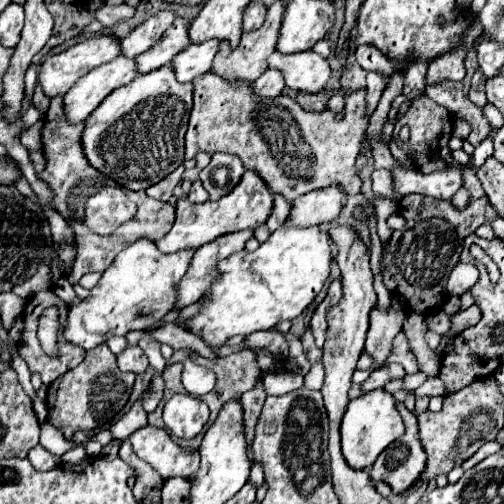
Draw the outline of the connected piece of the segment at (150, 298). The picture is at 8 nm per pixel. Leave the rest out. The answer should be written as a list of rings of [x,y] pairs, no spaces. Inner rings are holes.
[[[138,240],[124,248],[90,290],[88,298],[78,306],[70,306],[64,326],[66,342],[88,352],[110,336],[126,336],[130,330],[148,330],[158,324],[176,302],[176,284],[188,268],[188,258],[192,258],[192,252],[160,254],[150,240]]]

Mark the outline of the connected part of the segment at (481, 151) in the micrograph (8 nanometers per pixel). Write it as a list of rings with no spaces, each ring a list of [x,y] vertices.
[[[486,140],[486,142],[482,142],[476,150],[474,150],[474,154],[472,154],[472,158],[470,158],[470,168],[480,168],[490,156],[492,156],[492,152],[494,152],[494,146],[492,146],[492,140]]]

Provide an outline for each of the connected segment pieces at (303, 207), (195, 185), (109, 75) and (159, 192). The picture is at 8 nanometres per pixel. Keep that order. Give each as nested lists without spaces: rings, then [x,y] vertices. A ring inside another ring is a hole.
[[[328,186],[296,198],[284,226],[318,226],[322,222],[332,222],[342,210],[342,196],[342,188]]]
[[[200,180],[192,182],[192,188],[190,188],[190,192],[188,192],[188,200],[190,200],[190,202],[206,202],[206,200],[208,200],[208,192],[204,192]]]
[[[126,56],[106,62],[82,76],[64,96],[64,114],[70,124],[84,122],[92,110],[116,88],[136,78],[136,64]]]
[[[180,166],[176,172],[172,172],[170,176],[166,176],[164,180],[160,180],[156,186],[148,188],[146,194],[148,194],[150,198],[156,198],[156,200],[162,200],[162,202],[168,202],[168,200],[172,198],[172,192],[174,192],[176,184],[180,182],[182,174],[184,174],[184,166]]]

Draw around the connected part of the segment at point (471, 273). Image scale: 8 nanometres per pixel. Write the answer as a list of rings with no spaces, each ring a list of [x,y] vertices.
[[[458,264],[448,278],[448,294],[462,296],[478,282],[478,268],[474,264]]]

